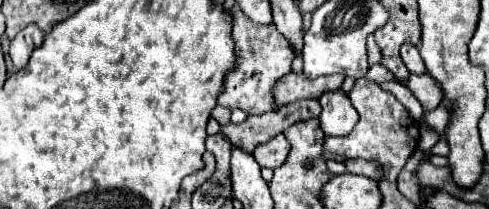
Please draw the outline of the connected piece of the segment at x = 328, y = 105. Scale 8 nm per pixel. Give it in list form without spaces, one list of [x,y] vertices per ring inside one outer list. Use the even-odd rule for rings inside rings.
[[[337,88],[323,92],[319,102],[323,108],[319,116],[323,132],[329,136],[347,136],[359,120],[359,114],[353,108],[349,96],[341,88]]]

